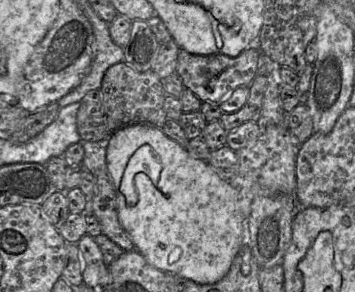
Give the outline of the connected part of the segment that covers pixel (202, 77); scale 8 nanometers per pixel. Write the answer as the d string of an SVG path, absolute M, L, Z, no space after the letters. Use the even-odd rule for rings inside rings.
M254 47L244 50L237 57L223 54L194 55L181 48L176 72L185 88L191 90L202 102L220 104L230 93L239 87L249 87L260 64L260 50Z

